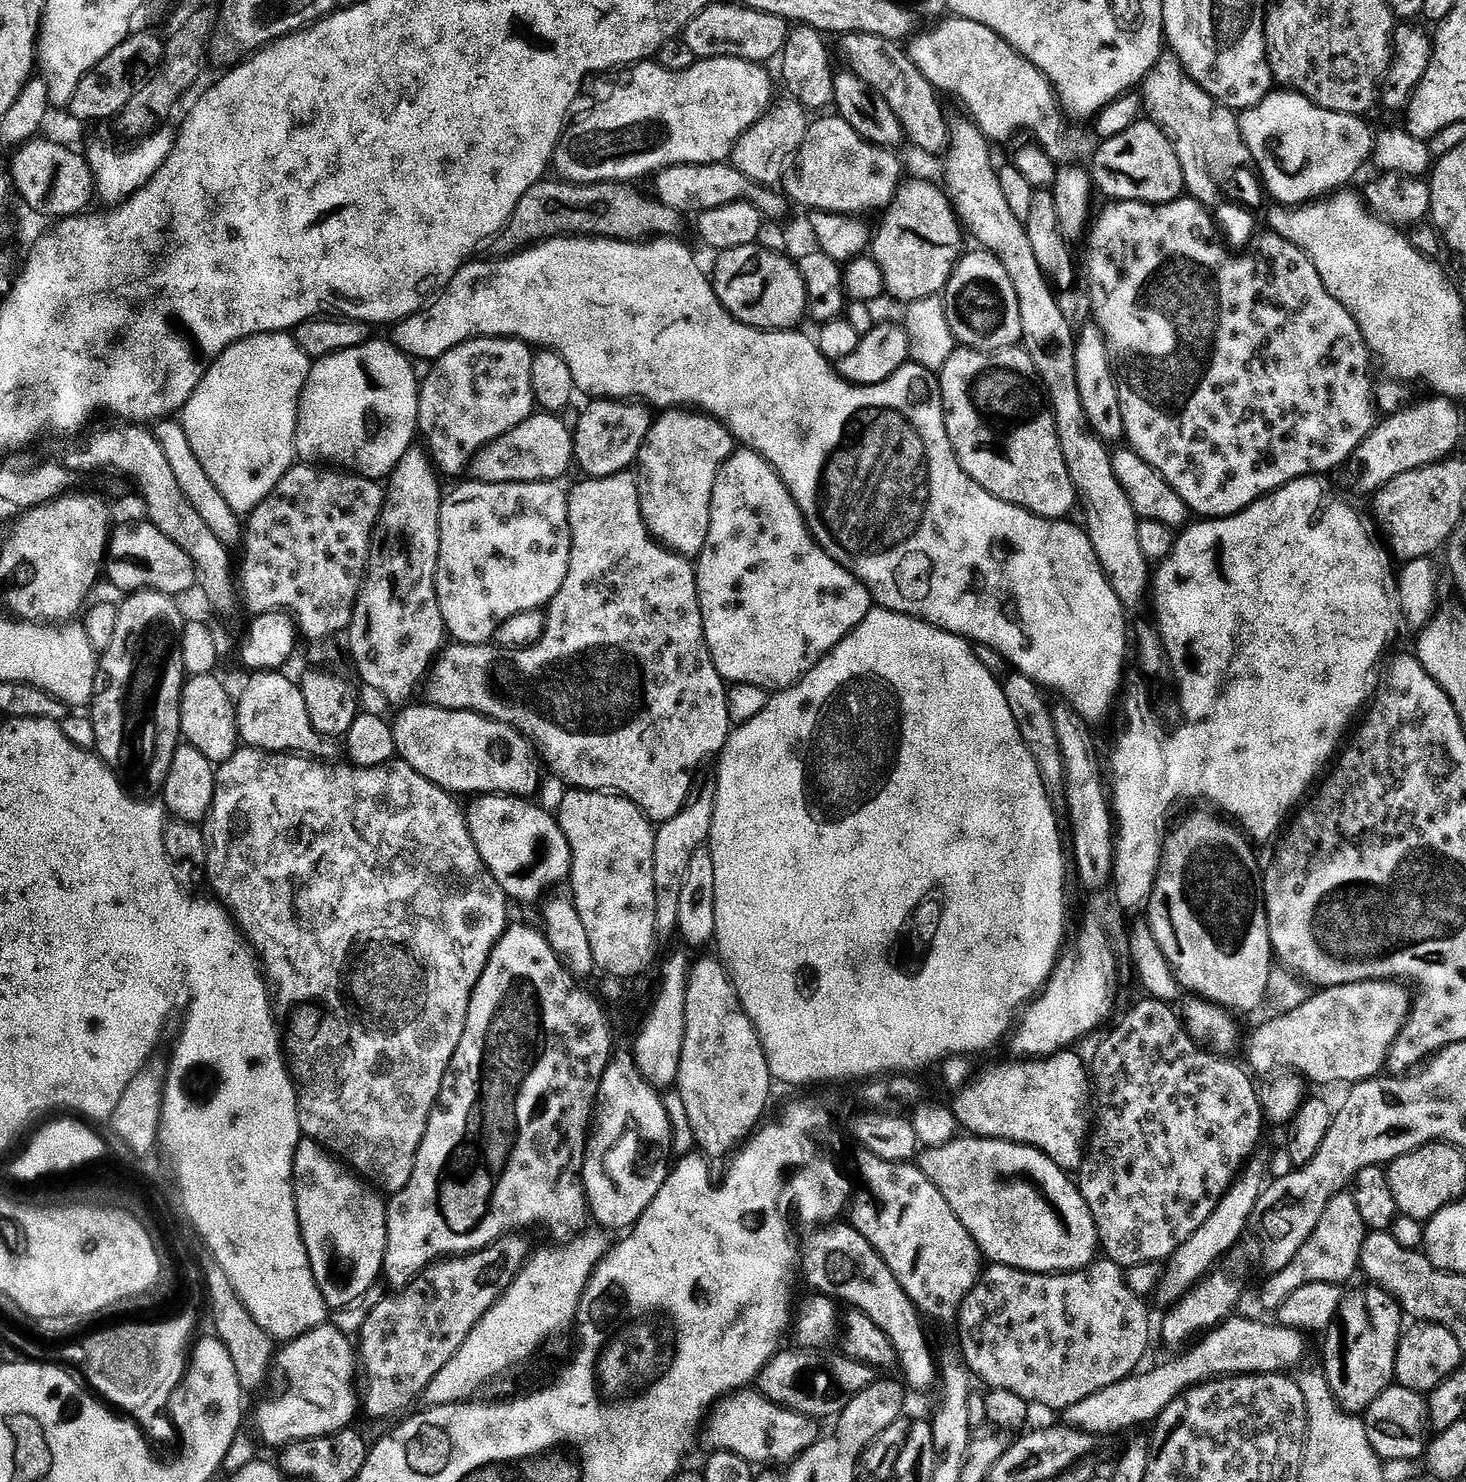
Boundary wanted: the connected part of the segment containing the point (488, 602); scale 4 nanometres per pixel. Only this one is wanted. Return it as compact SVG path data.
M554 480L542 482L510 482L509 484L481 484L467 482L460 484L452 493L444 496L444 505L440 511L440 561L436 567L436 593L442 610L447 635L458 644L486 644L495 637L504 621L523 612L543 609L556 599L558 590L566 582L572 557L572 531L568 517L568 492L563 483Z

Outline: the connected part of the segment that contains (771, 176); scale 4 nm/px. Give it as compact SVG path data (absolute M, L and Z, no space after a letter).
M791 98L785 100L777 99L769 107L764 115L759 116L750 126L740 135L740 141L732 147L730 163L740 173L756 183L767 186L776 186L783 181L786 172L780 169L784 164L784 159L795 157L796 151L802 146L802 142L808 136L808 126L810 123L809 109L802 107L800 101Z

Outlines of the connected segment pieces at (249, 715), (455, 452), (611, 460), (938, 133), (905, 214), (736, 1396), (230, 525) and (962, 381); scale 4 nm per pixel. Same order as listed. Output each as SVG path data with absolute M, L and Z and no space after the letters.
M269 670L266 672L256 672L253 675L253 680L249 682L244 688L244 693L238 696L238 703L236 704L236 729L240 732L240 739L247 747L261 748L264 752L287 752L289 754L307 754L313 758L328 758L331 757L332 748L331 743L326 742L325 737L319 736L314 730L314 726L310 722L310 710L306 710L306 698L302 698L302 690L299 683L295 679L291 680L288 676L283 676L285 673L280 670Z
M481 334L447 349L431 365L432 373L423 377L420 385L419 431L428 435L430 455L445 477L456 476L463 468L465 471L484 445L514 430L537 411L532 385L533 355L525 341Z
M596 398L574 424L574 460L588 478L629 471L640 459L640 448L652 429L649 405L624 398Z
M853 32L843 37L844 60L850 71L859 76L862 83L879 99L892 107L895 115L903 121L903 129L907 139L913 140L924 152L943 153L948 147L949 117L944 117L944 108L940 105L937 89L918 70L918 66L910 59L895 40L875 37L874 34Z
M905 179L900 189L896 191L892 203L883 209L881 216L884 217L880 220L880 229L875 229L870 255L884 274L887 295L889 297L892 295L896 300L911 302L943 293L945 286L948 285L950 274L956 269L956 263L965 251L966 236L962 231L960 217L956 215L947 191L939 183L937 184L931 184L928 180Z
M758 1390L728 1393L715 1402L710 1415L708 1440L713 1444L711 1447L717 1452L733 1452L757 1465L767 1460L787 1465L818 1440L815 1428L805 1415L770 1402Z
M172 418L159 421L155 425L154 435L170 462L170 470L174 470L174 478L178 478L178 486L182 490L182 494L192 503L194 510L198 510L198 514L202 514L202 522L206 522L206 526L210 526L210 530L214 530L214 534L221 542L229 546L235 546L239 540L241 543L246 532L241 517L230 506L230 502L226 502L226 498L222 498L218 486L214 486L214 482L210 482L206 470L202 470L202 462L198 462L198 458L186 438L183 423L176 421L175 424L174 421L175 419Z
M960 346L938 375L948 437L967 476L990 494L1027 512L1049 518L1067 517L1068 511L1078 504L1076 487L1066 470L1066 458L1062 458L1062 446L1058 442L1052 410L1030 354L1020 346L991 354Z

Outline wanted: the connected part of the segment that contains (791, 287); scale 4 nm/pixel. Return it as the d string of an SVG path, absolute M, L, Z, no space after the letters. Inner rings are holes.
M759 243L747 244L741 248L729 248L721 251L716 260L716 273L711 273L710 279L716 289L716 296L735 320L749 324L751 328L765 330L792 330L810 308L808 283L803 273L795 263L787 260L784 252L771 252L761 247Z

